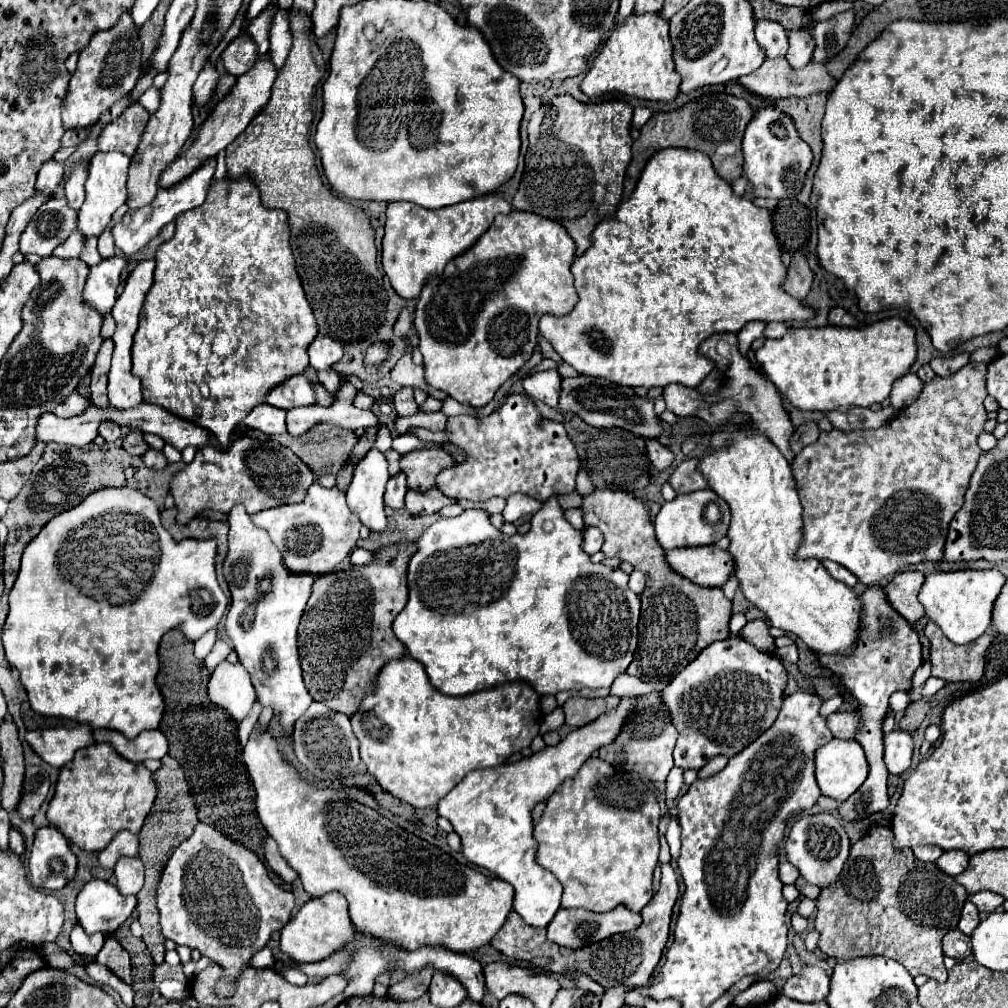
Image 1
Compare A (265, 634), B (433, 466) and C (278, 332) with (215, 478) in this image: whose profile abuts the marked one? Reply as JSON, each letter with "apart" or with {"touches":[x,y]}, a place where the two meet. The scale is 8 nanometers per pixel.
{"A":{"touches":[244,508]},"B":"apart","C":{"touches":[228,445]}}

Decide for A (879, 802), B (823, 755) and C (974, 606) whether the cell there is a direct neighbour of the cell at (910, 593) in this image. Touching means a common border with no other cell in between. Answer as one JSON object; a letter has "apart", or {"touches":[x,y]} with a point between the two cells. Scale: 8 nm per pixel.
{"A":{"touches":[893,608]},"B":"apart","C":{"touches":[918,597]}}

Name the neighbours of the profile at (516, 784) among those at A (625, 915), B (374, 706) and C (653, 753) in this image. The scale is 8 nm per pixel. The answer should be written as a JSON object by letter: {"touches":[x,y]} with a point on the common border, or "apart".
{"A":{"touches":[554,917]},"B":{"touches":[468,773]},"C":{"touches":[620,729]}}

